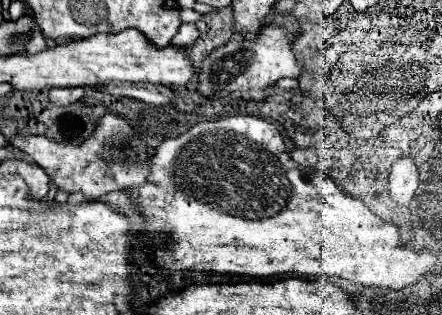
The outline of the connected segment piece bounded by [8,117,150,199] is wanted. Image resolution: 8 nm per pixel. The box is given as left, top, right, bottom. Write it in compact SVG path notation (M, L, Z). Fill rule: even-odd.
M104 117L100 129L84 145L56 145L56 141L40 135L18 135L8 141L12 147L28 153L50 177L50 181L66 193L80 191L86 199L98 199L110 191L124 191L138 187L148 177L148 155L146 145L124 117ZM98 179L98 181L96 181Z

